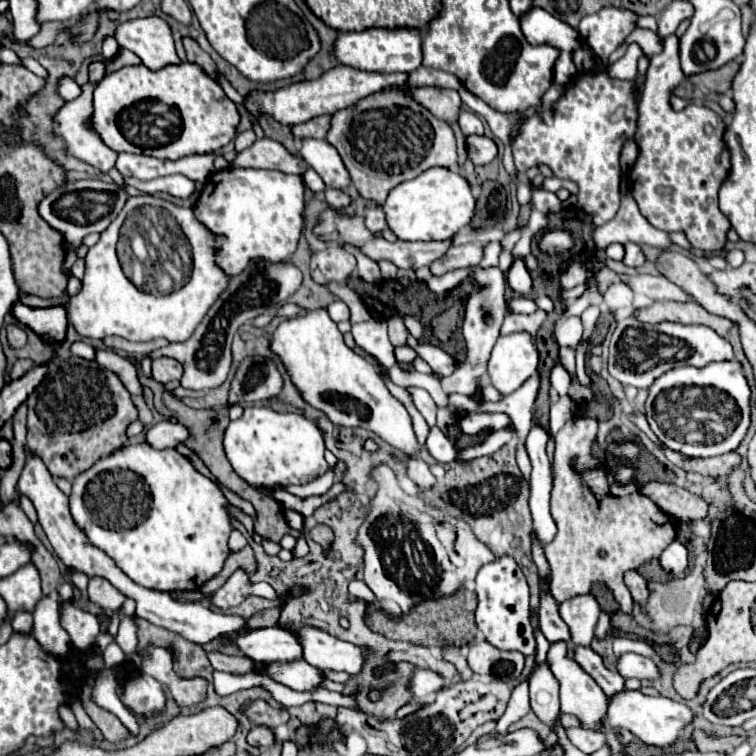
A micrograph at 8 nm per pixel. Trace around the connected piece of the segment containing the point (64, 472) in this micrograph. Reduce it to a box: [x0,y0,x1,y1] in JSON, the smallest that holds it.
[27,356,139,480]

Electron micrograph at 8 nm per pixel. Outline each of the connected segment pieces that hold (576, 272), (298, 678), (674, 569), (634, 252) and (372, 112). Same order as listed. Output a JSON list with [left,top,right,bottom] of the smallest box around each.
[[561,262,587,290],[265,660,325,692],[661,540,689,576],[623,242,645,268],[327,66,459,204]]

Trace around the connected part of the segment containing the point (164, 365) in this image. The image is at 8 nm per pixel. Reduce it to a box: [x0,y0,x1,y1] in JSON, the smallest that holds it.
[153,358,183,384]

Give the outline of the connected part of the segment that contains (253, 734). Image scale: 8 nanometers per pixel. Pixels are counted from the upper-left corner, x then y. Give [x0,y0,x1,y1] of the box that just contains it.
[247,724,275,748]

